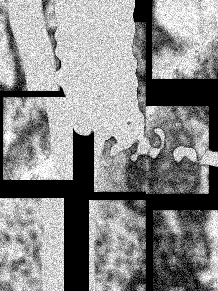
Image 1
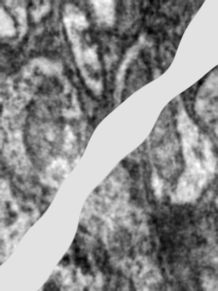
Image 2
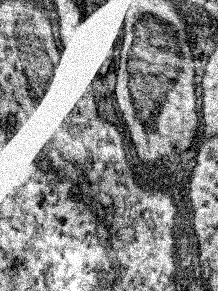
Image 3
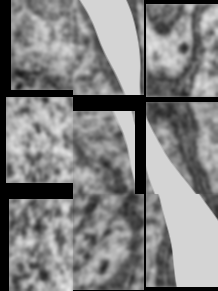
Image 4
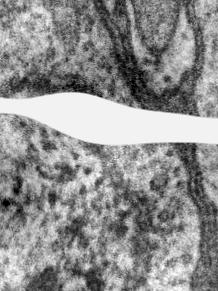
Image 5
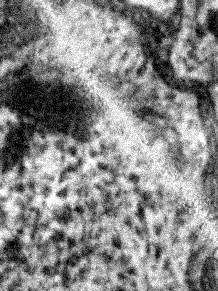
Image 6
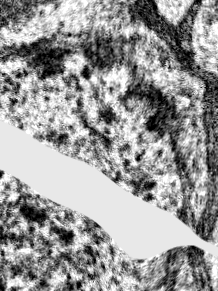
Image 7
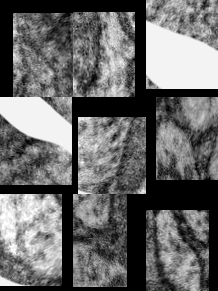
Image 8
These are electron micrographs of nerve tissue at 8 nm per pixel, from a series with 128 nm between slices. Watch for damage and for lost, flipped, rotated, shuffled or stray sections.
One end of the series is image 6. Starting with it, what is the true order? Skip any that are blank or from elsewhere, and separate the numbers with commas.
6, 7, 4, 5, 3, 2, 8, 1

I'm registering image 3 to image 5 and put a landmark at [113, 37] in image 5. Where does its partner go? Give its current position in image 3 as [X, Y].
[107, 66]

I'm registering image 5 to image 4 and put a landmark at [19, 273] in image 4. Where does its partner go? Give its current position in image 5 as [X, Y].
[44, 280]

